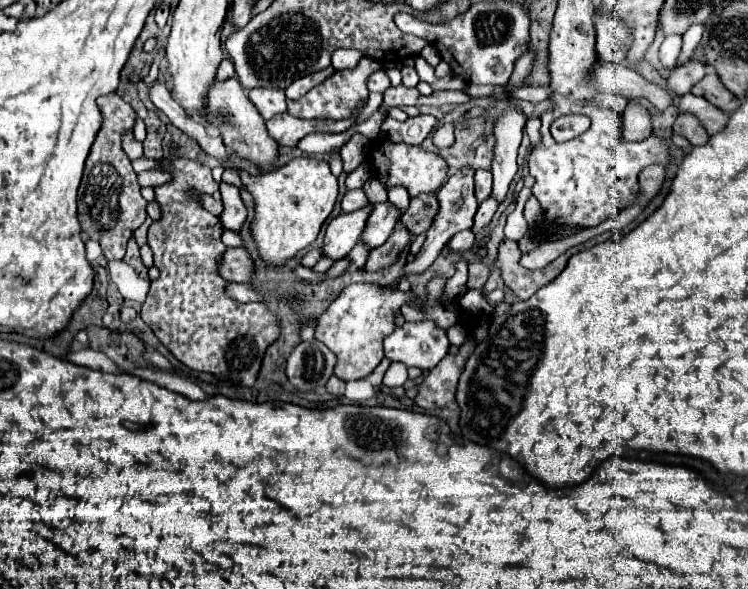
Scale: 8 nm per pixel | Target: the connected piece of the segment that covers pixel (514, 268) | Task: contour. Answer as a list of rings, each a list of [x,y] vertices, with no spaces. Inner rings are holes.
[[[504,239],[500,243],[500,247],[498,247],[498,259],[494,261],[494,267],[500,269],[500,275],[502,275],[504,283],[506,283],[506,287],[510,287],[520,299],[530,299],[540,287],[548,285],[552,279],[556,279],[564,271],[568,259],[576,251],[578,251],[576,247],[568,249],[564,255],[554,259],[544,269],[530,271],[530,269],[524,269],[520,265],[522,253],[520,253],[518,245],[514,241],[510,241],[510,239]]]

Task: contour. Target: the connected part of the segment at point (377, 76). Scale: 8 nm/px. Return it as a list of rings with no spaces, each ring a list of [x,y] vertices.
[[[384,69],[376,71],[376,73],[374,73],[374,77],[370,77],[370,91],[384,93],[388,87],[390,87],[390,77],[386,75],[386,71],[384,71]]]

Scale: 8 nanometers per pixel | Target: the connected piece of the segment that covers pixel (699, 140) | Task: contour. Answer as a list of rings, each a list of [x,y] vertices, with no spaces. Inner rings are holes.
[[[680,113],[678,115],[678,119],[674,121],[672,133],[686,137],[692,145],[702,145],[702,143],[708,141],[708,133],[702,129],[700,121],[690,113]]]

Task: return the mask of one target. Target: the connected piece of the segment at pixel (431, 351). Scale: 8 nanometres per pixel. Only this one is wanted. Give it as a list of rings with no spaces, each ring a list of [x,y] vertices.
[[[428,321],[404,323],[384,339],[384,353],[390,361],[400,361],[406,367],[426,371],[446,357],[448,345],[450,341],[446,339],[444,329],[438,329]]]

